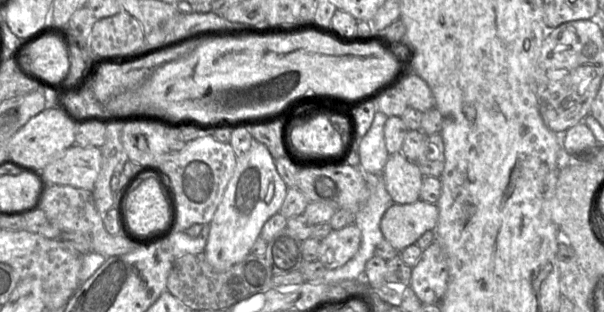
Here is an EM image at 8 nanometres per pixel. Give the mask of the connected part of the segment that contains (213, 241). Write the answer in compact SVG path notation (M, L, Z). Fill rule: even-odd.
M253 139L247 154L237 158L233 175L210 222L204 253L215 271L226 271L250 254L266 221L280 211L287 191L269 150Z

